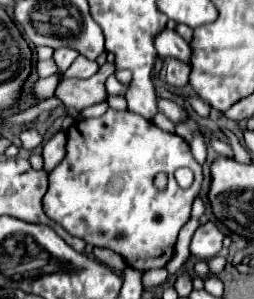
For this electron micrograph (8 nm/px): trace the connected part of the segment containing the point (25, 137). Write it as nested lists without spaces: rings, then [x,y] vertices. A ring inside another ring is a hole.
[[[26,129],[26,131],[22,131],[22,135],[20,135],[20,141],[22,141],[22,149],[28,149],[28,151],[32,151],[34,147],[38,147],[38,145],[42,143],[42,137],[40,137],[36,131],[32,131],[32,129]]]

